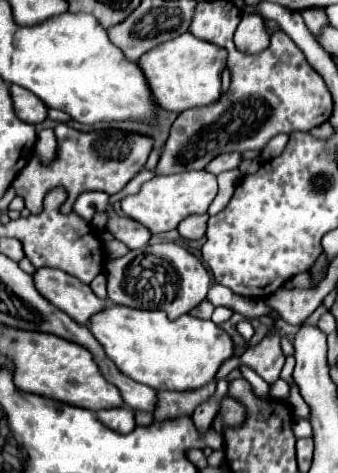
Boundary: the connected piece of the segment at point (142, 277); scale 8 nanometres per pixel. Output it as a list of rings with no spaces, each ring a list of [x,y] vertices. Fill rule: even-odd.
[[[177,243],[145,245],[119,259],[109,259],[105,267],[109,301],[135,309],[161,309],[169,319],[177,319],[195,309],[209,291],[209,271],[203,263]]]

